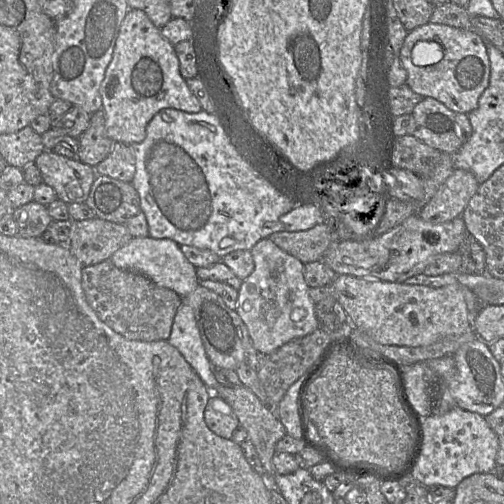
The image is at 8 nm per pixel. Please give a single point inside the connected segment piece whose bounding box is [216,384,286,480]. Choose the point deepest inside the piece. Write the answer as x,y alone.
264,429

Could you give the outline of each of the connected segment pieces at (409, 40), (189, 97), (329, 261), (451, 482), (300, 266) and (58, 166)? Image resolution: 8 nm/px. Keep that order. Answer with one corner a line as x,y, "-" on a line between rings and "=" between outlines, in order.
428,22
409,31
399,53
400,61
407,71
406,84
422,97
431,97
443,103
455,113
469,114
478,106
478,100
490,80
490,61
485,40
469,28
460,29
=
129,9
99,88
107,136
126,145
140,143
146,137
147,124
160,110
173,108
188,113
200,112
200,102
188,88
179,67
174,45
162,36
144,11
=
414,214
378,237
332,242
321,261
337,275
402,283
412,276
422,274
434,256
458,252
466,231
461,216
448,222
432,224
=
455,406
443,415
424,417
422,428
423,444
412,477
426,487
441,485
455,489
463,479
492,472
497,466
498,437
482,415
=
270,238
260,240
250,251
254,270
242,281
238,290
236,312
246,325
253,346
269,355
287,342
311,334
320,327
320,322
316,315
316,304
309,295
309,286
304,279
305,264
282,250
=
44,150
34,164
40,170
42,182
52,187
66,204
85,202
97,176
94,167
50,150

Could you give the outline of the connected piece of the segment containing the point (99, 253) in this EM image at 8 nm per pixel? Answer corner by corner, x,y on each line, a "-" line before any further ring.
95,217
72,223
67,247
85,267
109,260
132,238
125,224

